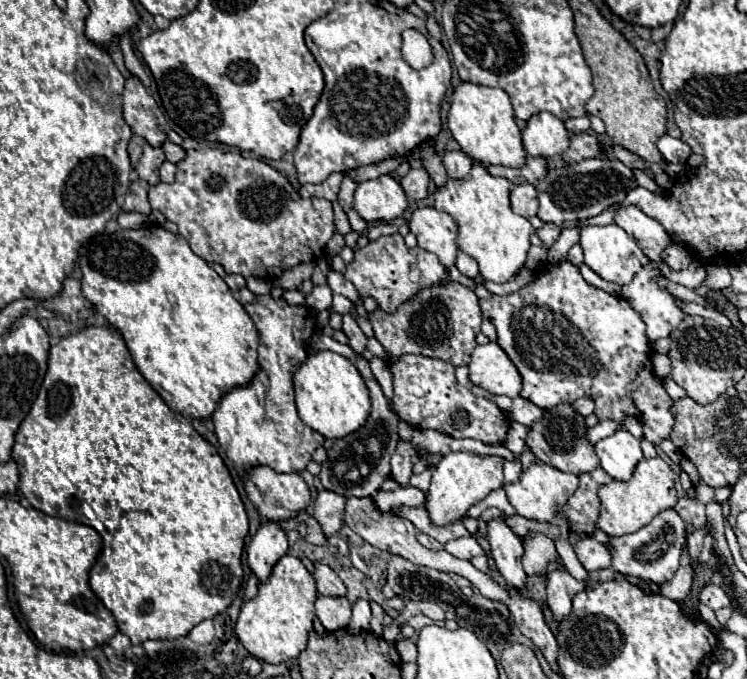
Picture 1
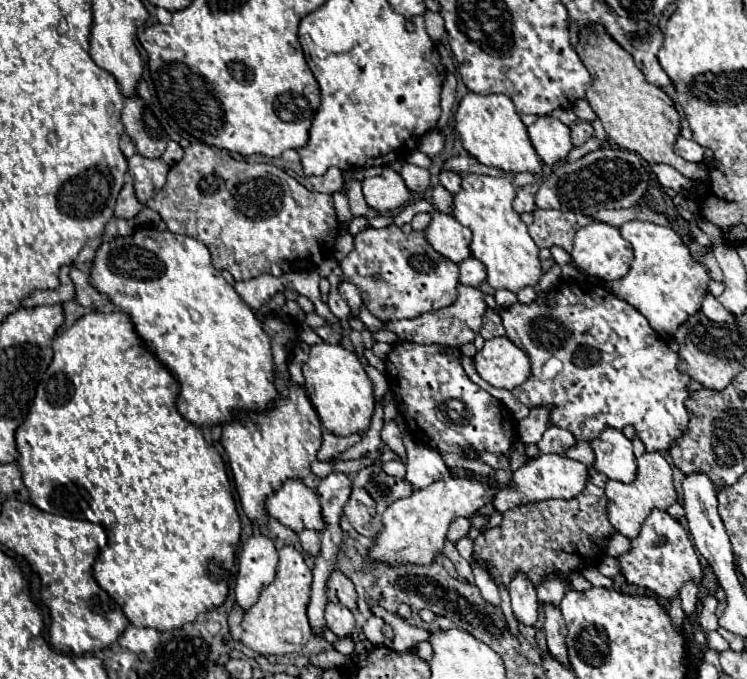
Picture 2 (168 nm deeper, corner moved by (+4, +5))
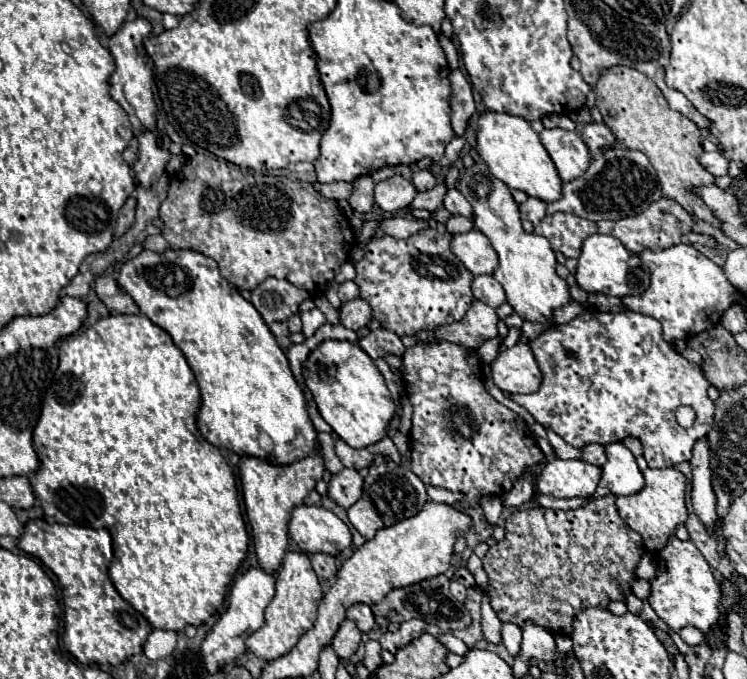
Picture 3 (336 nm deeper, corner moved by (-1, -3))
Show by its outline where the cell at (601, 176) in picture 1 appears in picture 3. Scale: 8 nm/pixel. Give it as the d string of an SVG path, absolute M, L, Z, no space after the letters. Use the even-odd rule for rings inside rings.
M613 146L603 150L599 156L593 158L587 172L563 184L563 198L557 202L547 204L547 214L555 212L573 212L587 220L621 220L627 216L641 214L661 198L661 186L653 166L649 164L647 156L637 150L627 150L621 146Z

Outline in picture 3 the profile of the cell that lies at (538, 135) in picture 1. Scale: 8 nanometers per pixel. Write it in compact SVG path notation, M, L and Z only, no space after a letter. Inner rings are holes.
M545 128L539 136L563 182L571 182L585 174L591 164L591 156L589 148L577 132L569 132L563 128Z

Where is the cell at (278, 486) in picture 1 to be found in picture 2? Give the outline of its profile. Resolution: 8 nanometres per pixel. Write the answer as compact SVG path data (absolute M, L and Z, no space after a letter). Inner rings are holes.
M286 480L274 494L264 502L268 516L276 518L294 532L300 530L322 530L324 520L320 516L320 502L314 490L310 490L302 480Z

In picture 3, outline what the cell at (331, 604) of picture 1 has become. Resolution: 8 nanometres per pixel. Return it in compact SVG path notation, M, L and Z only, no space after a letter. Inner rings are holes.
M345 620L345 622L339 626L337 634L333 636L331 646L333 646L333 650L335 650L335 654L337 654L339 658L349 660L349 658L357 652L359 642L361 642L361 632L357 630L357 626L355 626L351 620Z

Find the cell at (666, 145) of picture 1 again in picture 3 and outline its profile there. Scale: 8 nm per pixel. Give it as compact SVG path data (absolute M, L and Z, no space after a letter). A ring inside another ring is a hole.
M703 152L699 162L713 174L713 176L725 176L729 172L729 160L721 152Z

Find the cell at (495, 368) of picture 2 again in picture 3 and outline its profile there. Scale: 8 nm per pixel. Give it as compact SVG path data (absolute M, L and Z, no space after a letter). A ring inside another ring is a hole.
M517 342L513 348L501 352L491 370L495 384L509 394L531 394L541 386L541 368L529 344Z

